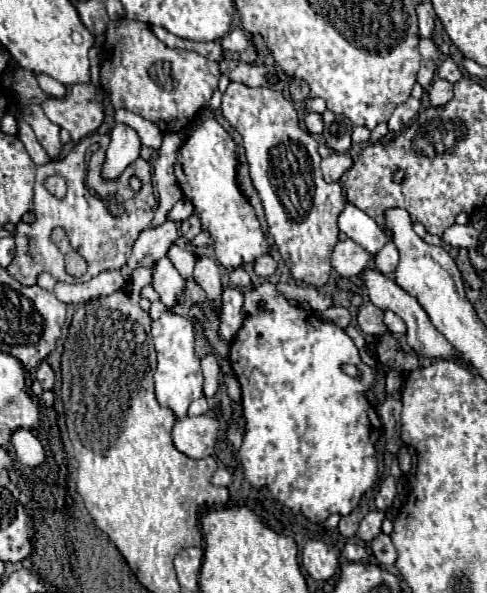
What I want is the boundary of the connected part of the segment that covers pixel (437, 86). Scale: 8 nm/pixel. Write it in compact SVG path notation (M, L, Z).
M437 78L431 84L429 98L431 98L431 106L445 106L453 98L453 84L443 78Z

